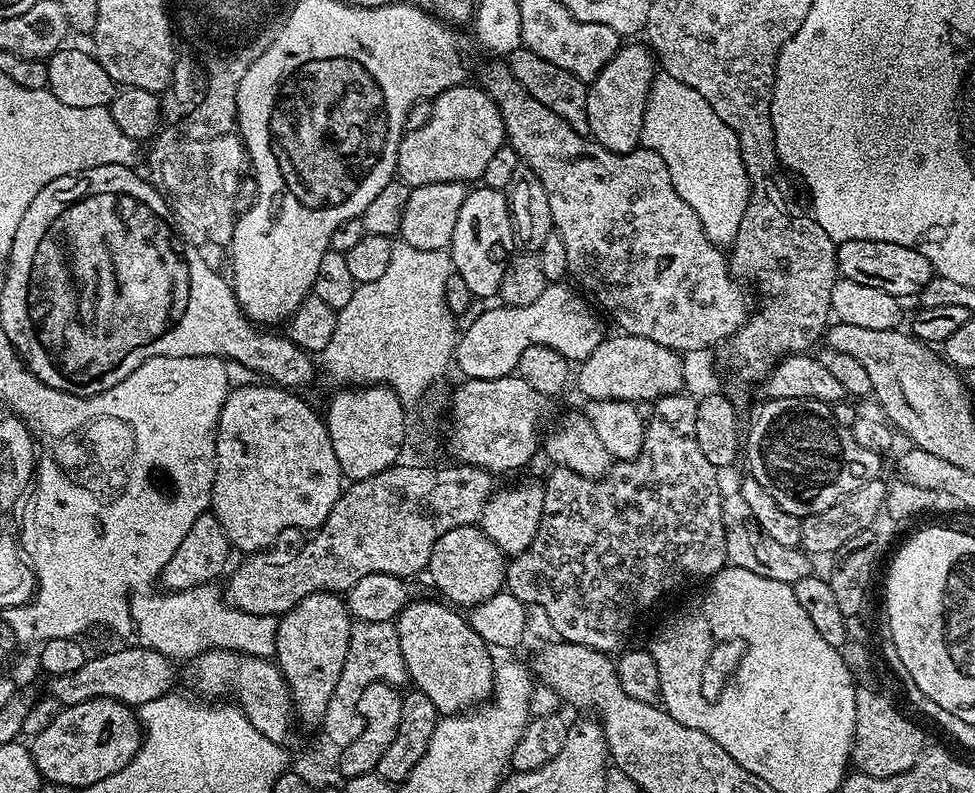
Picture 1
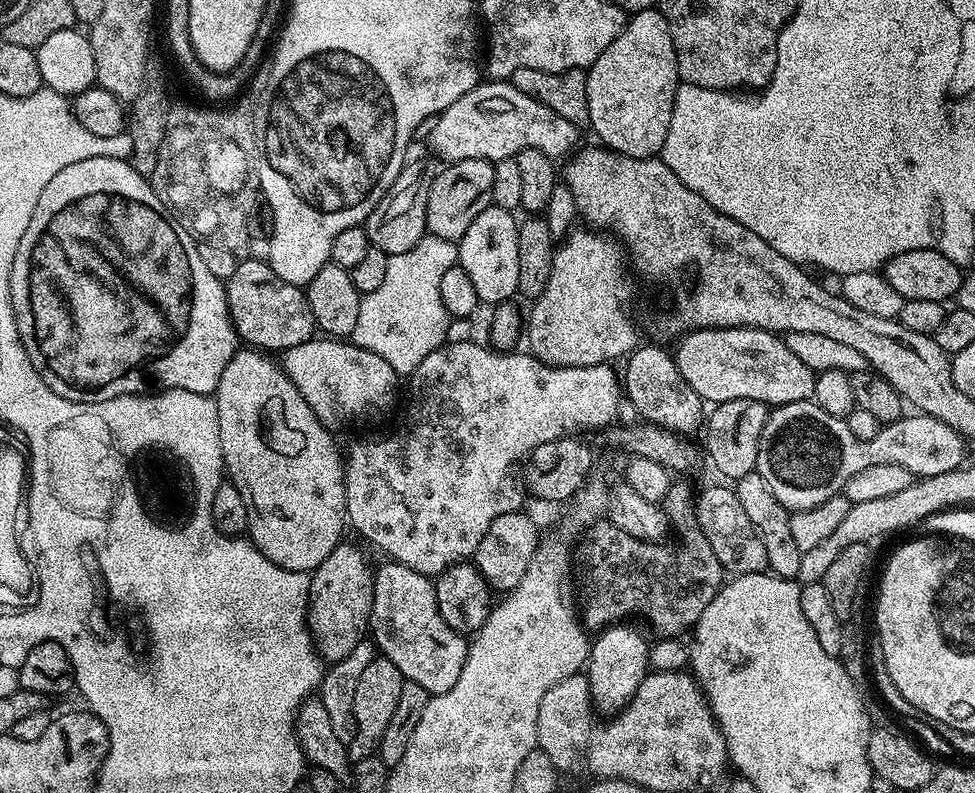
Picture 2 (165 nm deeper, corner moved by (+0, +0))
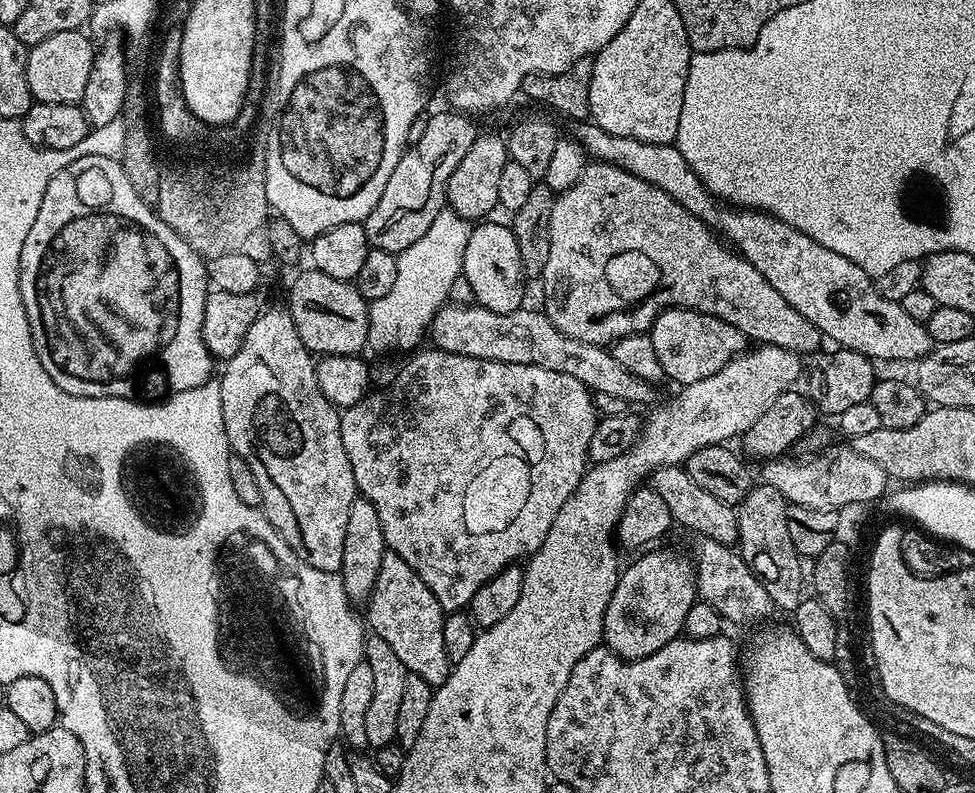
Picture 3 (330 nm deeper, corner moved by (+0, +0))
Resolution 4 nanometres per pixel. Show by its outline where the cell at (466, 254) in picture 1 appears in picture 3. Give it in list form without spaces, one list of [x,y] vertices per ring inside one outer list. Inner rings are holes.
[[[480,222],[473,227],[470,242],[466,242],[462,274],[466,282],[470,282],[470,290],[474,290],[475,303],[479,307],[498,314],[510,314],[521,308],[522,281],[525,279],[522,262],[518,258],[518,242],[507,223],[488,223]]]

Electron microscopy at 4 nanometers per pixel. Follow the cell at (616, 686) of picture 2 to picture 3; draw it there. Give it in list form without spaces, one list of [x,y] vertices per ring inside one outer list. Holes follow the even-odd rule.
[[[656,550],[637,555],[640,557],[629,568],[625,567],[621,571],[620,581],[614,586],[614,594],[610,598],[610,606],[606,606],[603,643],[623,660],[646,658],[662,650],[662,646],[666,646],[671,640],[677,639],[683,633],[690,606],[694,606],[698,599],[693,561],[689,557],[687,560],[680,552],[652,551]]]

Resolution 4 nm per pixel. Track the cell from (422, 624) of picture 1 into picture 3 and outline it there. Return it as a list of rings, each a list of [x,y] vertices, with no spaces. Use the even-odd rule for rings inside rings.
[[[385,551],[382,558],[382,570],[374,582],[374,590],[366,601],[366,624],[382,642],[386,642],[398,654],[398,662],[413,676],[426,678],[426,682],[439,686],[446,682],[450,671],[450,661],[446,646],[442,642],[442,626],[445,611],[440,607],[438,598],[414,574],[414,570],[398,554]]]

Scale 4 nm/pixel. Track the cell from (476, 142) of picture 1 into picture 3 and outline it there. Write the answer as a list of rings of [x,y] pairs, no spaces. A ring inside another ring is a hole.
[[[591,122],[577,123],[575,128],[575,139],[593,161],[616,164],[650,182],[650,186],[666,190],[670,198],[686,206],[690,214],[719,233],[729,245],[735,246],[740,255],[751,262],[754,270],[758,270],[758,274],[762,274],[762,278],[766,278],[766,282],[770,282],[770,286],[774,286],[774,290],[802,314],[802,318],[810,318],[810,322],[818,326],[821,337],[828,339],[829,336],[833,340],[833,345],[854,350],[874,362],[916,362],[932,351],[934,345],[927,327],[914,322],[914,318],[902,310],[899,300],[883,296],[876,288],[875,279],[868,276],[862,266],[854,266],[850,258],[826,250],[822,242],[814,242],[814,238],[802,234],[802,230],[794,230],[794,226],[782,222],[777,216],[755,208],[738,208],[719,199],[705,186],[702,178],[690,170],[690,164],[682,158],[675,143],[638,142],[634,138],[610,134]]]

